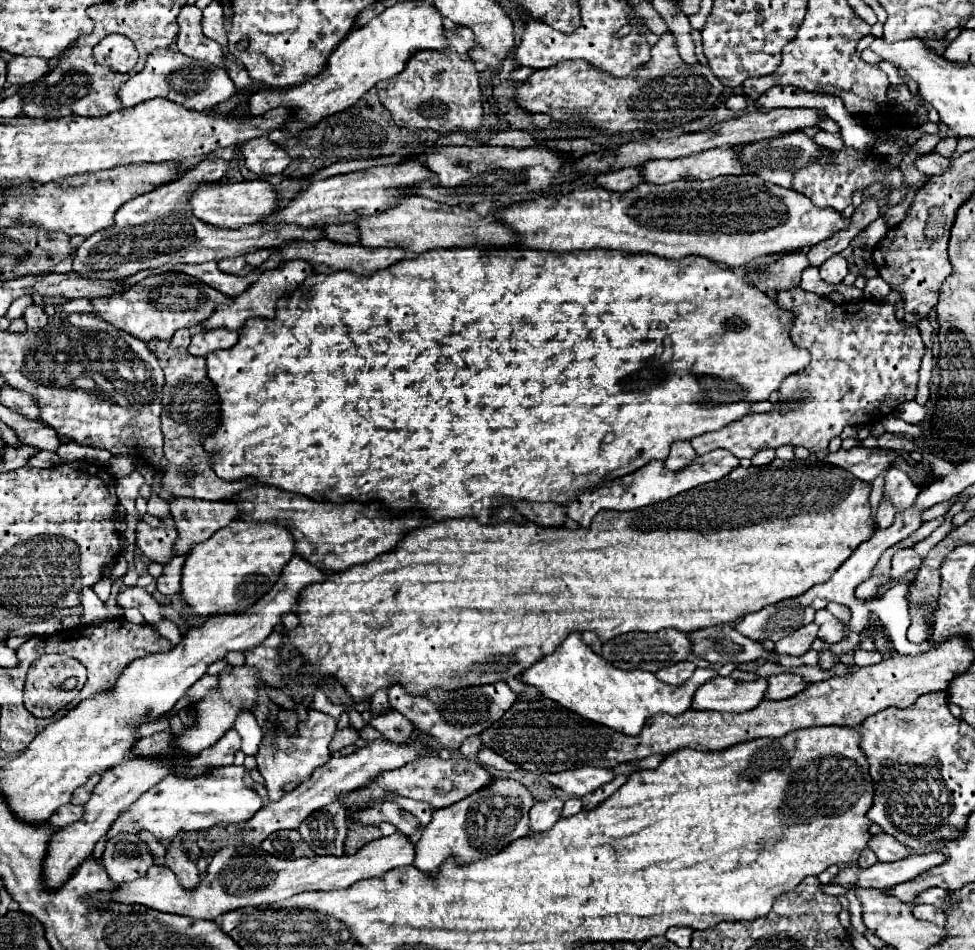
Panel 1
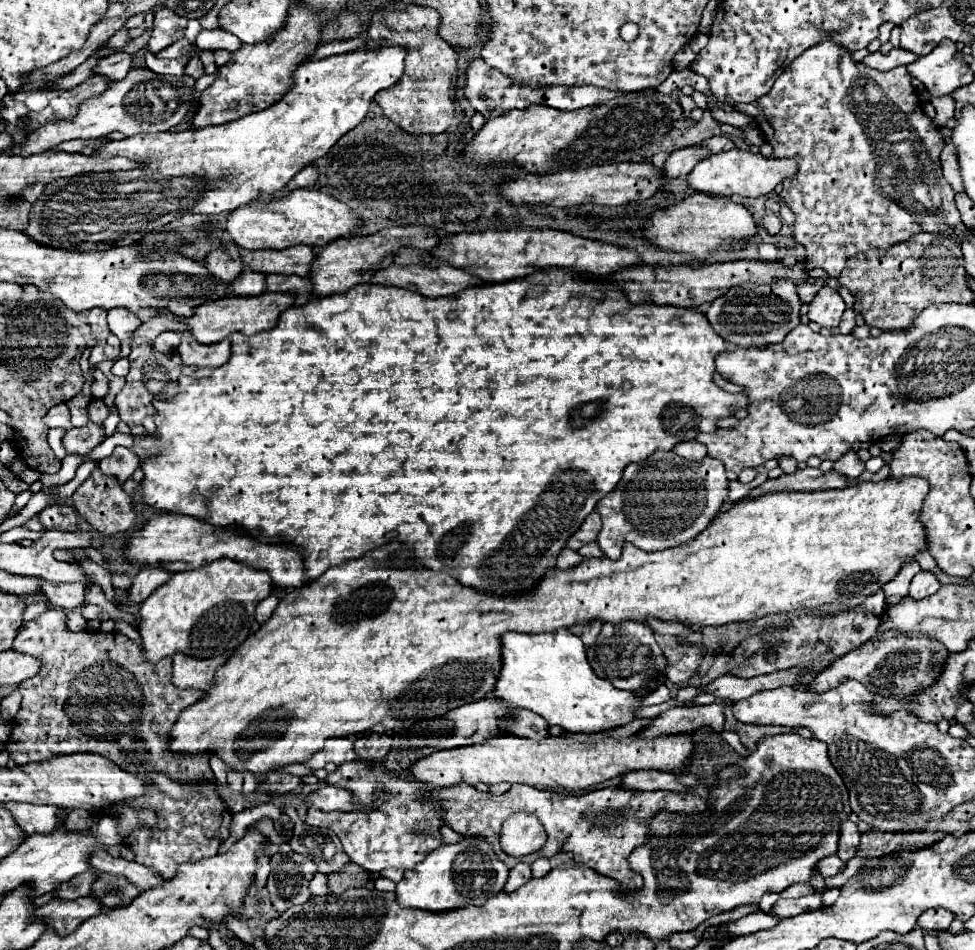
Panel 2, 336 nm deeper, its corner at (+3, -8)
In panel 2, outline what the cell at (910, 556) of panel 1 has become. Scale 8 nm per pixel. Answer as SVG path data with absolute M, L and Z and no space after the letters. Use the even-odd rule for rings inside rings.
M918 572L914 576L914 580L910 582L908 596L914 598L914 600L922 600L922 598L928 598L928 596L936 594L940 586L942 584L936 580L936 576L932 572Z

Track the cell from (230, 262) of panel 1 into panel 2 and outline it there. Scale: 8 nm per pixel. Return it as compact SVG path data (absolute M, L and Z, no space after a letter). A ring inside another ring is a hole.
M236 244L220 246L218 250L212 250L204 258L206 268L220 278L222 282L232 282L240 272L242 272L242 260L240 260L240 250Z

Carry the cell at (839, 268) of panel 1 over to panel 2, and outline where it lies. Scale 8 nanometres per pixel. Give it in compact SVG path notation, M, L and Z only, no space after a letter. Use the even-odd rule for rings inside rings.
M828 286L820 288L820 292L814 296L808 308L810 322L816 322L820 328L838 328L840 316L846 310L846 304L842 296Z

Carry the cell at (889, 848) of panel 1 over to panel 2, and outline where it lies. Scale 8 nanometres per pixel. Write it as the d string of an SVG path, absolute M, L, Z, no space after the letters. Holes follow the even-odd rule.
M844 820L840 824L840 840L838 840L838 852L836 852L843 863L848 862L854 856L858 842L860 842L860 832L856 830L854 822Z

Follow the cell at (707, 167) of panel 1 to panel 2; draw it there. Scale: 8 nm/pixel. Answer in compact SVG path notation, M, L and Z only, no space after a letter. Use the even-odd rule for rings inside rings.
M732 148L730 152L712 154L710 158L702 160L696 170L688 174L688 184L696 192L706 192L712 196L740 196L740 198L758 198L764 194L770 194L776 186L780 186L784 180L794 178L798 172L798 164L788 158L766 158L762 154L752 154L748 150Z

